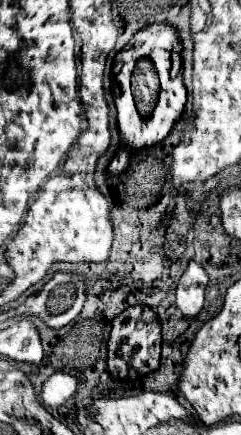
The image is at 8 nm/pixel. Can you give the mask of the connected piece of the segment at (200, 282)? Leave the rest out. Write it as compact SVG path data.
M195 260L189 262L177 284L177 308L183 316L197 316L203 308L203 294L207 286L207 272Z

